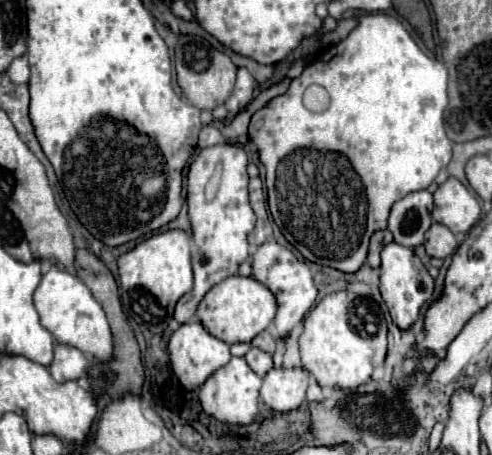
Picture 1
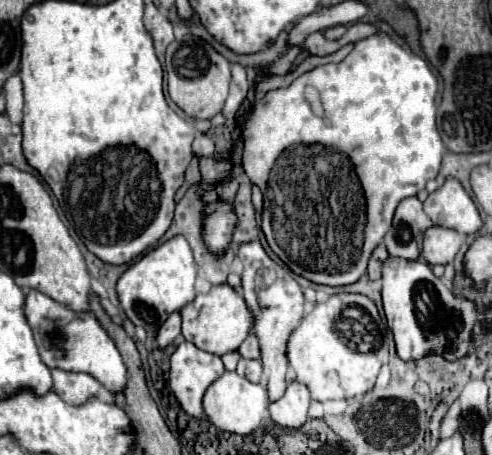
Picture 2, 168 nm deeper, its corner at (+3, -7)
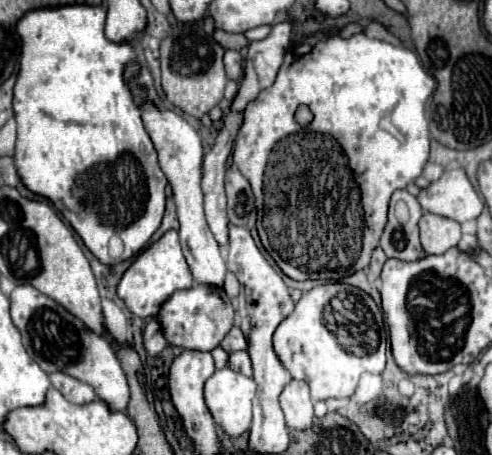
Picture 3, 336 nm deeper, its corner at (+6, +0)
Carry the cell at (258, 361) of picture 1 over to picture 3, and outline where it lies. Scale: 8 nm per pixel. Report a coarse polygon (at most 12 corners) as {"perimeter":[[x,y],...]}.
{"perimeter":[[235,351],[229,367],[245,377],[253,375],[251,357],[247,351]]}

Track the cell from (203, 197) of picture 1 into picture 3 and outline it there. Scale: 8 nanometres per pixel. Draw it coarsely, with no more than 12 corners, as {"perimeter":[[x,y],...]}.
{"perimeter":[[157,319],[145,325],[143,345],[149,355],[167,347],[163,327]]}

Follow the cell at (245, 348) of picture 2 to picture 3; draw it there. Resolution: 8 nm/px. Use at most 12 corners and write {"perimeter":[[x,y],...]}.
{"perimeter":[[233,327],[223,339],[221,347],[227,353],[247,349],[245,335]]}

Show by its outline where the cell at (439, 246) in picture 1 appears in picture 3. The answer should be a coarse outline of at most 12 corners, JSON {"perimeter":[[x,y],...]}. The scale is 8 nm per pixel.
{"perimeter":[[425,213],[419,221],[427,255],[441,255],[461,239],[461,225]]}

